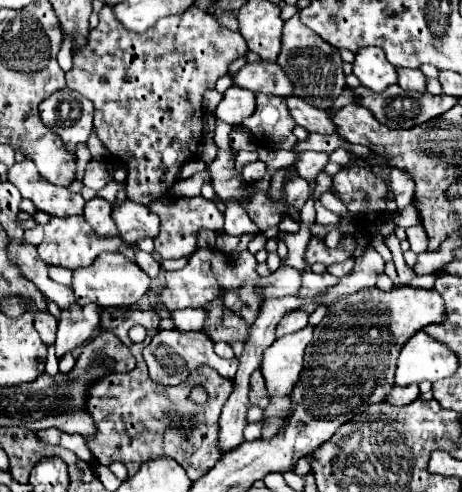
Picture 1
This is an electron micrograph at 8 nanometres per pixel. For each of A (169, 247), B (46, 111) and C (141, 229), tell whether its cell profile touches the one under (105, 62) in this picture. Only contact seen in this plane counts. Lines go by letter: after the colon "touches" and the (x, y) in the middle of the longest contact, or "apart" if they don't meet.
A: touches (164, 202)
B: touches (86, 98)
C: touches (138, 202)

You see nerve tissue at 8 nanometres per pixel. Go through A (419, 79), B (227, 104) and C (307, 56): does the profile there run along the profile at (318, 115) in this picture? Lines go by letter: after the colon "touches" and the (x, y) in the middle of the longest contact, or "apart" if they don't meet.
A: apart
B: apart
C: touches (310, 103)

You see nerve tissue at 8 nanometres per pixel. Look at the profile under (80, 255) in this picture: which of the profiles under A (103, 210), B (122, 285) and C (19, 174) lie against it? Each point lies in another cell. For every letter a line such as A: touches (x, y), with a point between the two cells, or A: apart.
A: touches (95, 232)
B: touches (94, 259)
C: touches (67, 216)

